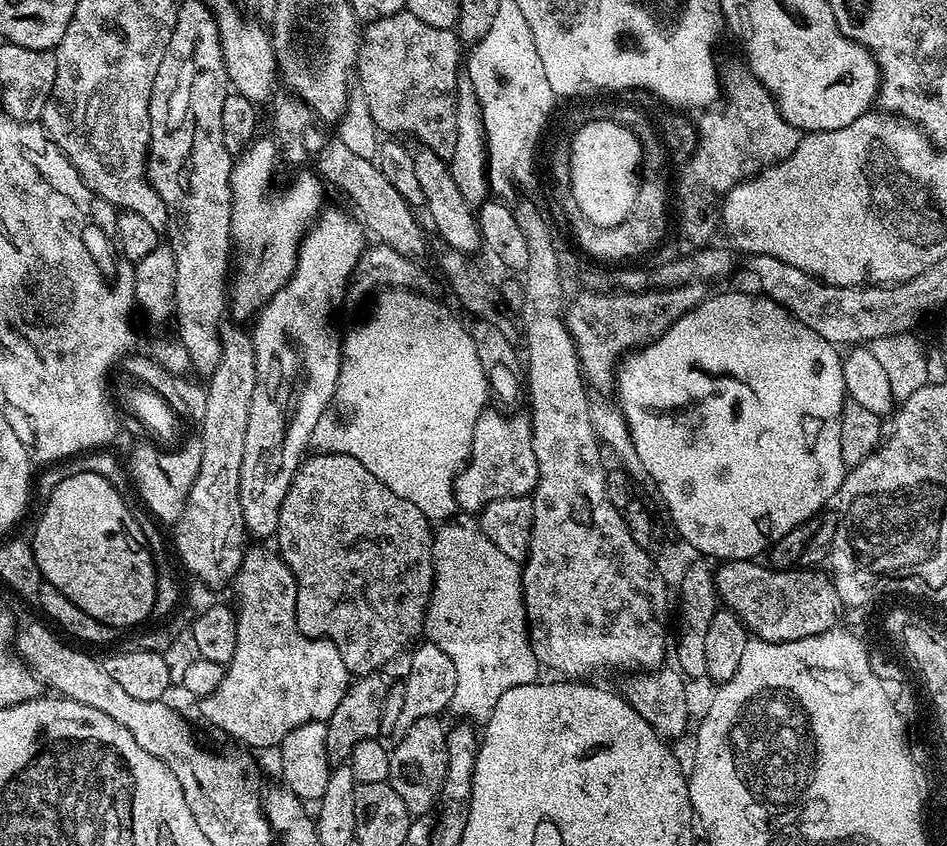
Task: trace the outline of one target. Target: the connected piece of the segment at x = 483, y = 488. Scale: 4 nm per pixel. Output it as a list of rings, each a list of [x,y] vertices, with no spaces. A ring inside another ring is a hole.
[[[492,406],[480,413],[472,435],[472,449],[468,463],[456,474],[452,489],[456,495],[457,509],[473,514],[479,513],[484,505],[508,496],[528,496],[540,477],[538,458],[532,445],[532,421],[527,415],[507,416],[495,412]]]

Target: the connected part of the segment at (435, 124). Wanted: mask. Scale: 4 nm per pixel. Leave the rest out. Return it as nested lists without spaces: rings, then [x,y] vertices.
[[[406,10],[371,21],[363,29],[360,38],[360,52],[356,56],[354,68],[358,76],[360,72],[360,88],[364,91],[365,98],[368,99],[366,109],[372,115],[373,122],[381,133],[400,134],[396,132],[405,132],[406,135],[413,136],[417,140],[417,145],[429,148],[431,152],[439,156],[445,158],[452,157],[454,154],[454,142],[456,141],[456,78],[458,75],[458,69],[456,69],[456,48],[458,49],[458,37],[452,28],[435,28],[418,18],[414,18],[414,14],[410,14]]]

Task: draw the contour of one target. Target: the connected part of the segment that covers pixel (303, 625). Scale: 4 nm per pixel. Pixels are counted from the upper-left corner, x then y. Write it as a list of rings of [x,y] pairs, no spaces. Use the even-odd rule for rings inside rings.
[[[335,450],[310,456],[301,463],[282,502],[274,540],[280,543],[278,555],[296,580],[296,625],[300,633],[312,640],[330,641],[342,654],[349,674],[365,676],[388,666],[384,664],[409,647],[408,640],[425,631],[434,583],[434,528],[414,502],[398,498],[353,456]]]

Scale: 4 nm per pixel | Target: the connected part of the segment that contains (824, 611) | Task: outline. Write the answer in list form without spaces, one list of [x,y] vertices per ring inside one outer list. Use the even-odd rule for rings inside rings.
[[[755,559],[725,560],[715,569],[719,603],[740,617],[744,627],[757,640],[781,644],[820,636],[837,627],[836,611],[842,608],[836,585],[820,570],[773,570]]]

